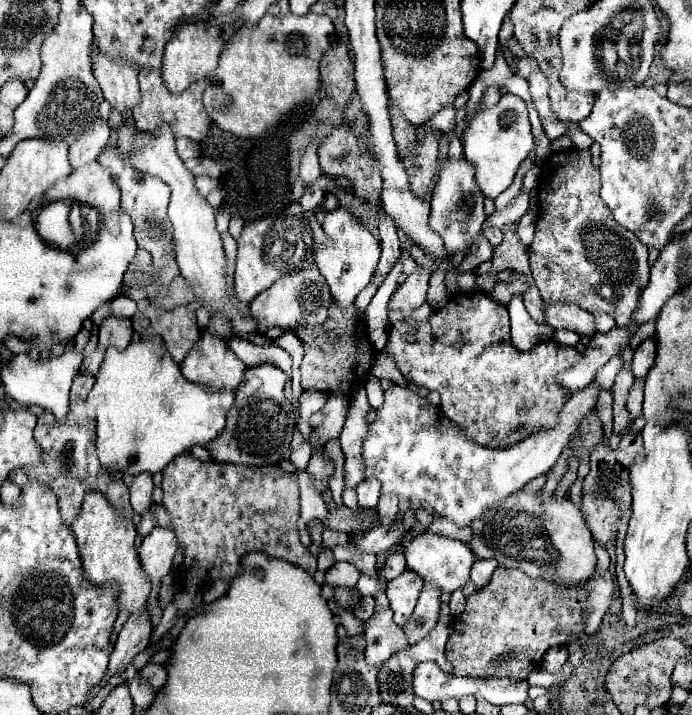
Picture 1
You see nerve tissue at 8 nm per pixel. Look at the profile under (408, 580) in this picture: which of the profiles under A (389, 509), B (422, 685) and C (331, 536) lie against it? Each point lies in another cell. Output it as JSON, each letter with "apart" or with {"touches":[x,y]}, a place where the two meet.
{"A":"apart","B":"apart","C":"apart"}

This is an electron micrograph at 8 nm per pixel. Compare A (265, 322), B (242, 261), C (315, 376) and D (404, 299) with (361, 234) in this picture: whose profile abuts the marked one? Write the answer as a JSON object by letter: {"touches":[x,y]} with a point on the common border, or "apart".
{"A":{"touches":[325,282]},"B":{"touches":[321,244]},"C":{"touches":[340,307]},"D":"apart"}

